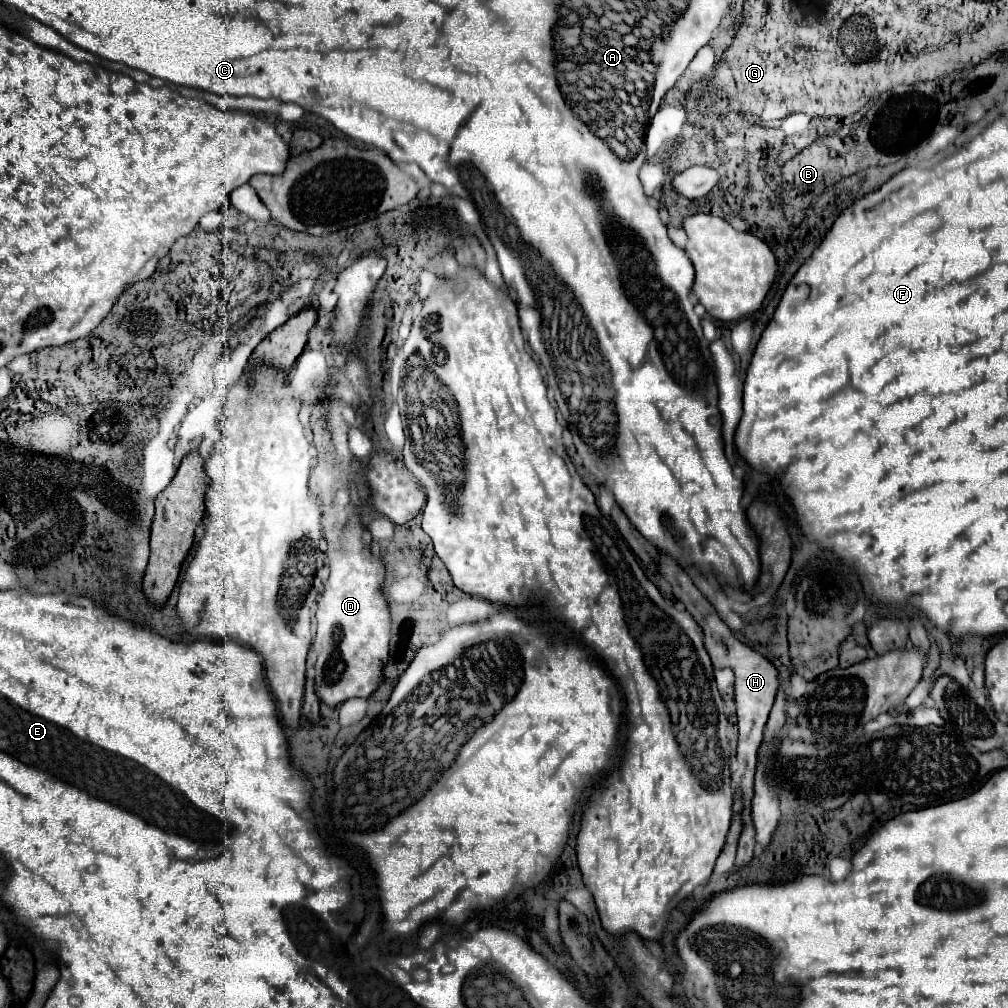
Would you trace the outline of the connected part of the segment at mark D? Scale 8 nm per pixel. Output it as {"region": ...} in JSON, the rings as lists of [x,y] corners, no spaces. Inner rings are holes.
{"region":[[[353,502],[347,504],[347,522],[343,524],[343,528],[341,528],[339,532],[337,532],[337,530],[325,530],[325,540],[327,540],[327,546],[329,546],[329,548],[327,548],[327,566],[329,566],[331,574],[329,574],[327,584],[325,584],[325,592],[323,592],[321,600],[319,600],[319,610],[317,610],[317,638],[319,638],[319,642],[321,642],[321,652],[319,652],[317,662],[315,662],[315,690],[317,690],[319,698],[321,698],[325,704],[329,704],[329,706],[337,706],[337,704],[341,704],[341,702],[345,702],[345,700],[349,700],[349,698],[355,698],[355,696],[357,696],[357,698],[369,698],[369,696],[381,686],[381,682],[383,682],[383,664],[389,660],[391,612],[389,612],[387,600],[385,600],[385,596],[383,596],[385,562],[383,562],[381,556],[375,556],[369,546],[365,546],[365,542],[363,542],[363,532],[365,532],[365,528],[363,528],[363,524],[361,524],[361,520],[359,520],[359,514],[357,514]]]}

